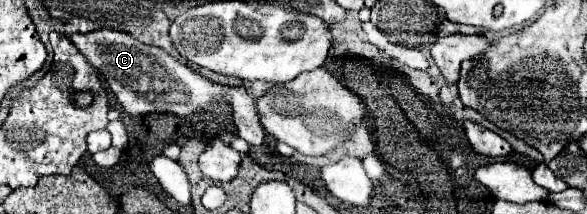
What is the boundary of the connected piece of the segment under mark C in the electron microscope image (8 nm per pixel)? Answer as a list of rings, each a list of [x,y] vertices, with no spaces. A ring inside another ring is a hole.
[[[97,30],[89,34],[73,34],[73,44],[89,58],[89,62],[99,70],[109,90],[115,94],[117,102],[129,116],[143,116],[151,112],[169,112],[175,116],[191,116],[209,100],[227,100],[233,106],[233,120],[237,126],[237,134],[253,146],[263,144],[265,128],[261,126],[259,112],[255,106],[255,98],[251,98],[249,88],[225,88],[223,84],[213,84],[203,76],[197,76],[191,68],[185,68],[171,56],[165,56],[161,48],[151,48],[133,40],[125,32],[117,30]]]

